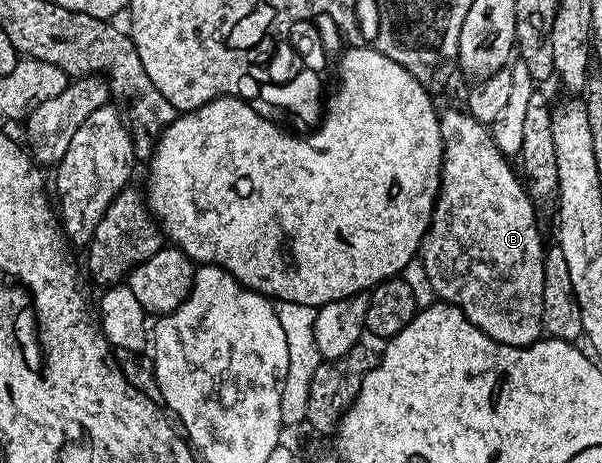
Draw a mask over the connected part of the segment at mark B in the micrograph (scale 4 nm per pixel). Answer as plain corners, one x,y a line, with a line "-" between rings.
443,109
438,115
440,124
440,136
442,137
442,182
438,186
438,199
434,205
434,211
430,217
430,226
426,230
426,235
422,241
420,251
420,261
424,264
424,272
428,272
428,280
432,280
432,288
435,295
441,301
449,302
451,306
460,308
480,332
492,336
500,344
509,346
531,346
532,343
539,341
543,337
542,329
542,297
544,296
544,245
542,238
538,235
538,218
534,215
535,203
532,201
525,185
519,180
510,168
507,157
496,148
494,137
490,135
489,129
483,123
477,122
473,116
463,109
445,110

